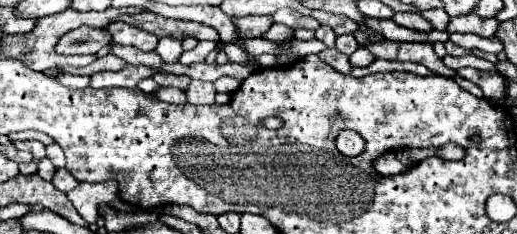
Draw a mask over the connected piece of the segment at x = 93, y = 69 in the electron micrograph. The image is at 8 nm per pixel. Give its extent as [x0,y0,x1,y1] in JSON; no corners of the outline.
[80,54,126,76]

